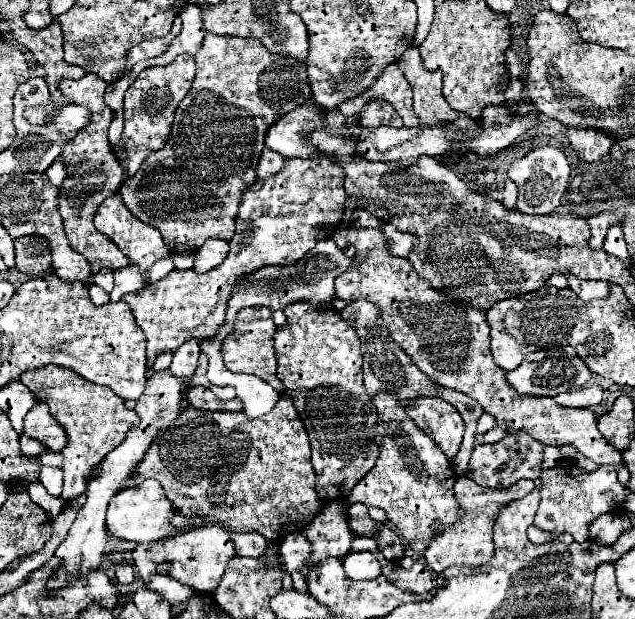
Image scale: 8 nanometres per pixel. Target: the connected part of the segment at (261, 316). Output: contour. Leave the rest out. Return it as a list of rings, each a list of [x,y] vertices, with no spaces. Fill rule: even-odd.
[[[267,307],[241,309],[239,315],[237,315],[235,333],[229,335],[223,341],[221,351],[223,351],[223,361],[225,361],[229,371],[257,375],[259,379],[263,379],[265,383],[269,383],[273,389],[277,389],[281,393],[283,385],[275,375],[275,369],[277,369],[277,359],[275,359],[275,349],[273,349],[275,331],[277,331],[277,327],[275,327],[275,323],[271,319],[271,309],[267,309]]]

